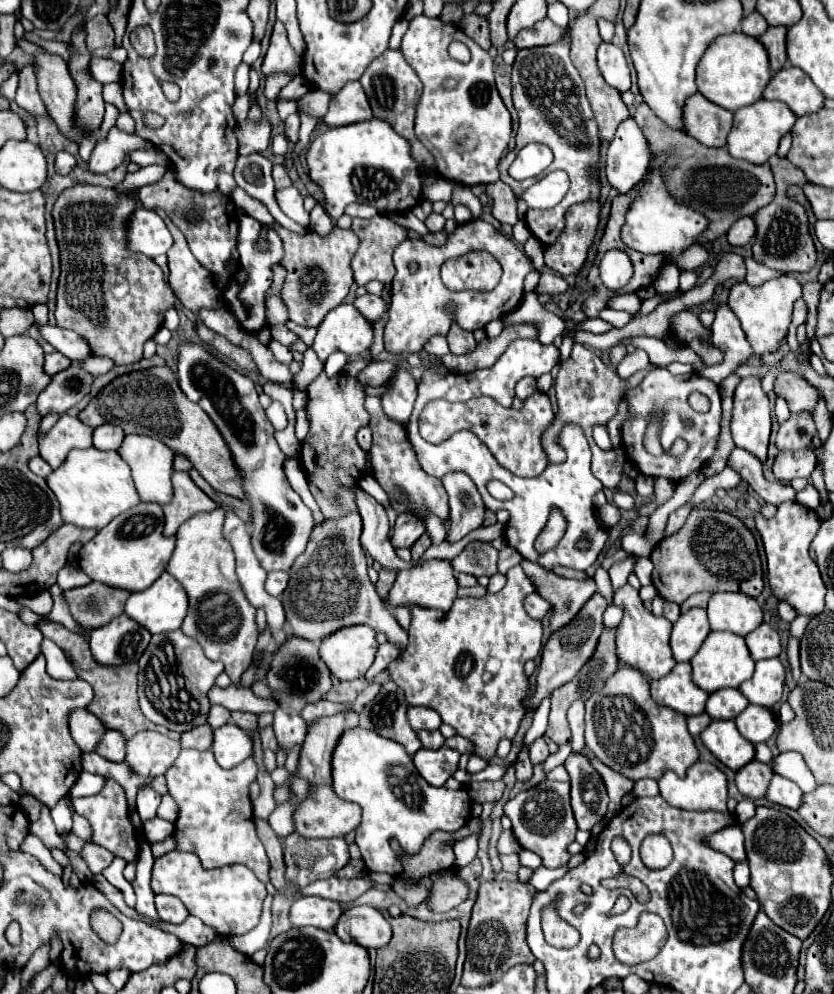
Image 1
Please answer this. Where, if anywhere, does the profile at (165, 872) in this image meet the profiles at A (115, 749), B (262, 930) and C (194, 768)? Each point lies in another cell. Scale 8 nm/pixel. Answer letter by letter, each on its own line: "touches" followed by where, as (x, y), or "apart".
A: apart
B: touches (253, 928)
C: touches (221, 866)

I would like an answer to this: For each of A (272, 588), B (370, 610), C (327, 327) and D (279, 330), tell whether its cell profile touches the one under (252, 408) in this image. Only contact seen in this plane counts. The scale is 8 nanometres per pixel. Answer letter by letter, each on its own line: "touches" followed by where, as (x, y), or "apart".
A: touches (278, 570)
B: touches (304, 549)
C: apart
D: apart

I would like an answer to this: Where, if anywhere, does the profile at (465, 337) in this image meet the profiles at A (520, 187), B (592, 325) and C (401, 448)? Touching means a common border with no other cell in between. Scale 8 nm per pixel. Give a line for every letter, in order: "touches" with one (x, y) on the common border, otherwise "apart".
A: apart
B: apart
C: apart

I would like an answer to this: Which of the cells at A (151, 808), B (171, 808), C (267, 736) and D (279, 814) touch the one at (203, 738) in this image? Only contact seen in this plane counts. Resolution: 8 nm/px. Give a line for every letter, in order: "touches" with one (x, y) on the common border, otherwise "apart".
A: apart
B: apart
C: apart
D: apart

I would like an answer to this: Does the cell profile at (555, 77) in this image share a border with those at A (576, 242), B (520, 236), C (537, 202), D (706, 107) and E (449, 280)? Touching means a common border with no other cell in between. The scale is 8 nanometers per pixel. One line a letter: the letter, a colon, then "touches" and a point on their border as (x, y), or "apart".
A: touches (564, 217)
B: touches (528, 226)
C: touches (561, 200)
D: apart
E: apart

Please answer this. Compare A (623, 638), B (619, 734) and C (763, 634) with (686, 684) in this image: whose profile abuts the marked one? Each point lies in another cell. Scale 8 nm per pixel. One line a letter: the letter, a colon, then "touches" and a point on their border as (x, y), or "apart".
A: touches (666, 675)
B: touches (661, 704)
C: apart

